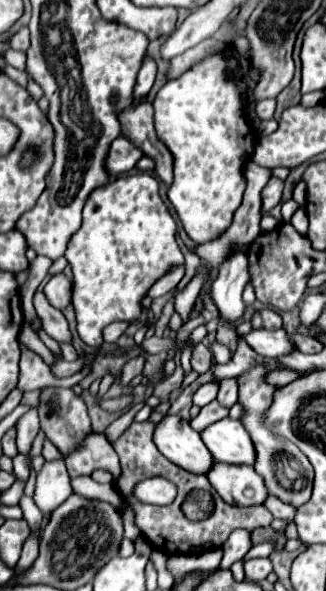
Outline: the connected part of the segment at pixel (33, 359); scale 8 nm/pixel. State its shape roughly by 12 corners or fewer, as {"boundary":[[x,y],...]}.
{"boundary":[[22,346],[18,388],[73,387],[91,364],[67,378],[57,378],[40,356]]}

